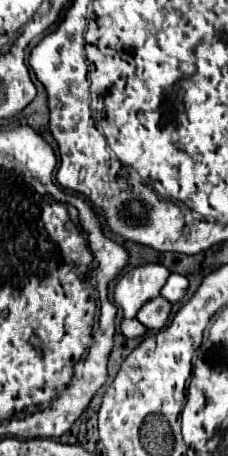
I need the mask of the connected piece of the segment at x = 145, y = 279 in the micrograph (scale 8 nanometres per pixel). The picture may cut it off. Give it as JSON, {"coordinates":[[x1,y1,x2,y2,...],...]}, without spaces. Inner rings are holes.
{"coordinates":[[145,263,121,275,115,285,113,297,115,303,123,309,123,317,135,317,139,307,157,297,163,283,167,281,167,275,169,269,161,263]]}

